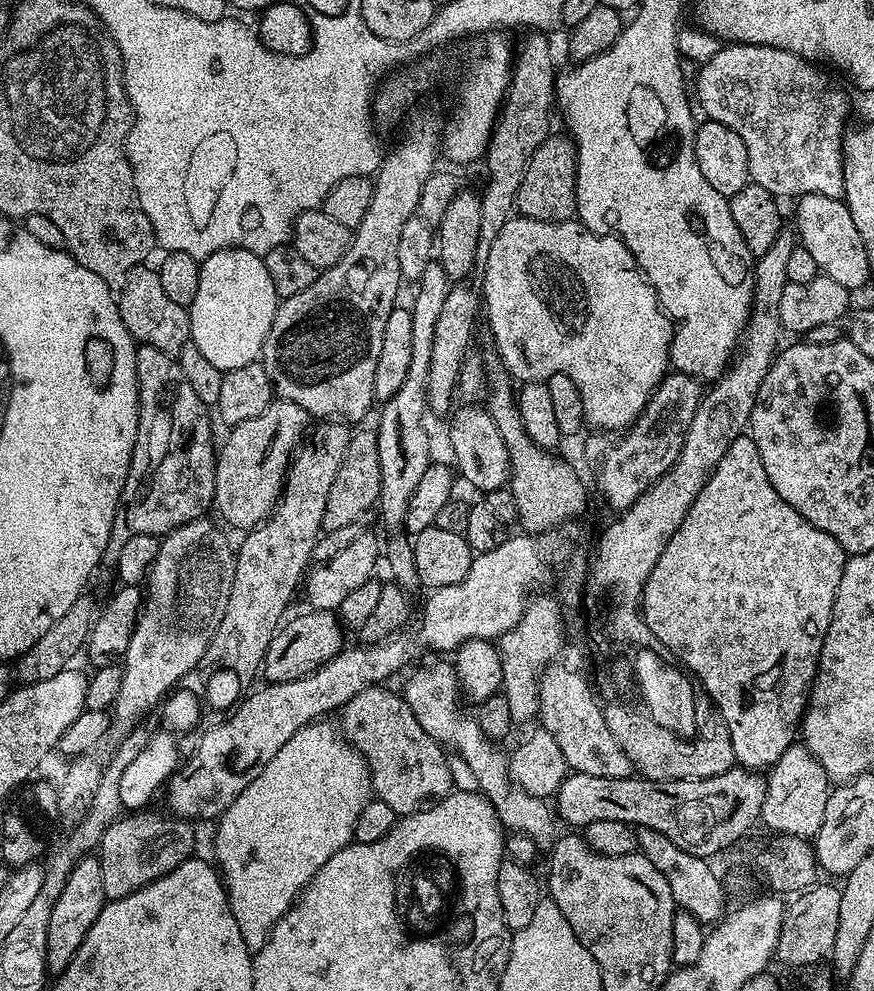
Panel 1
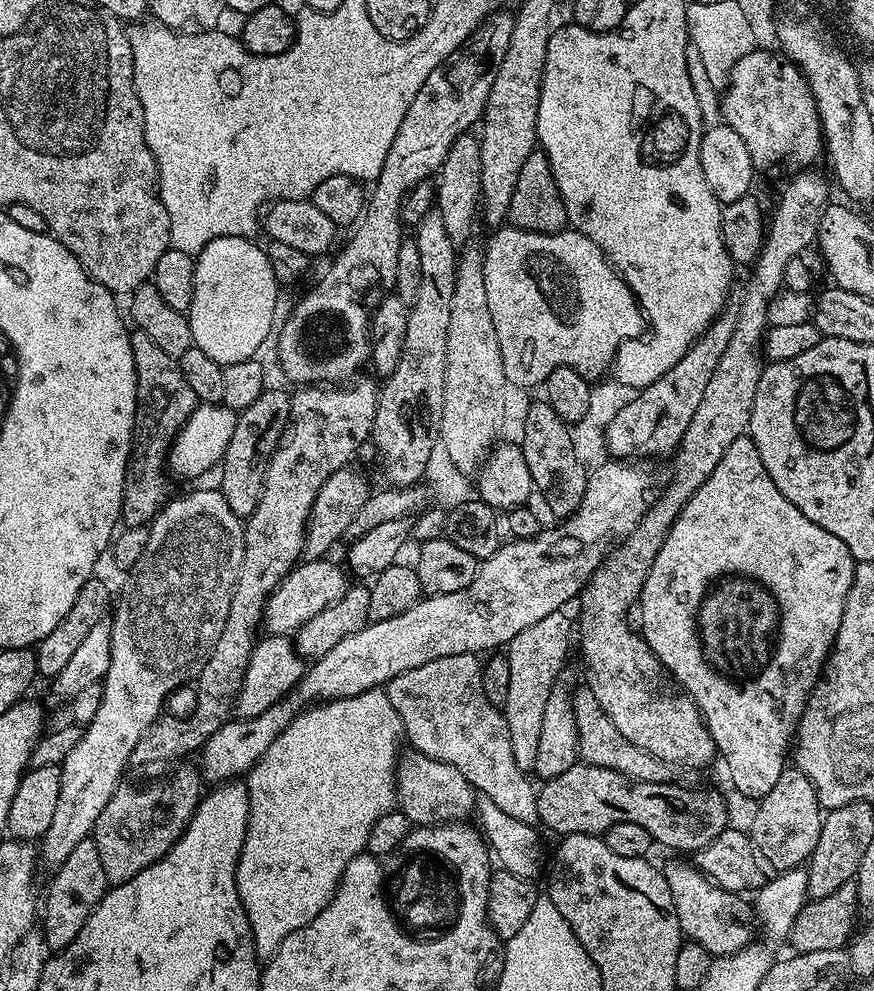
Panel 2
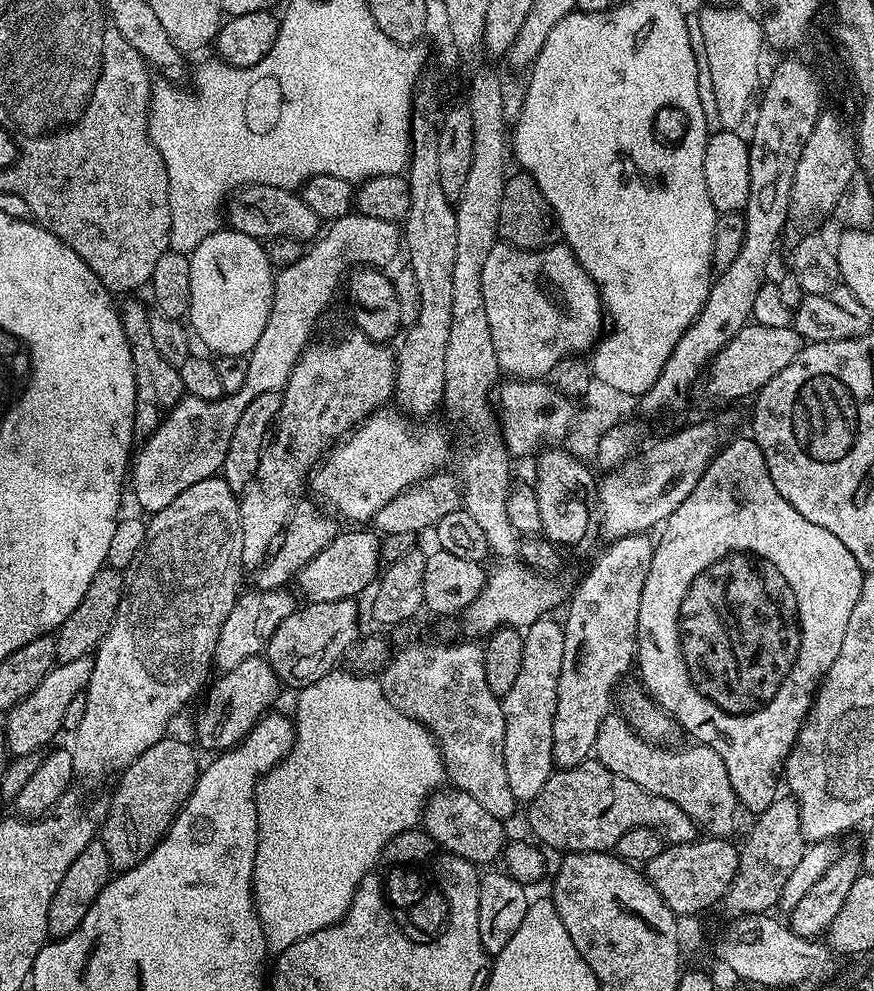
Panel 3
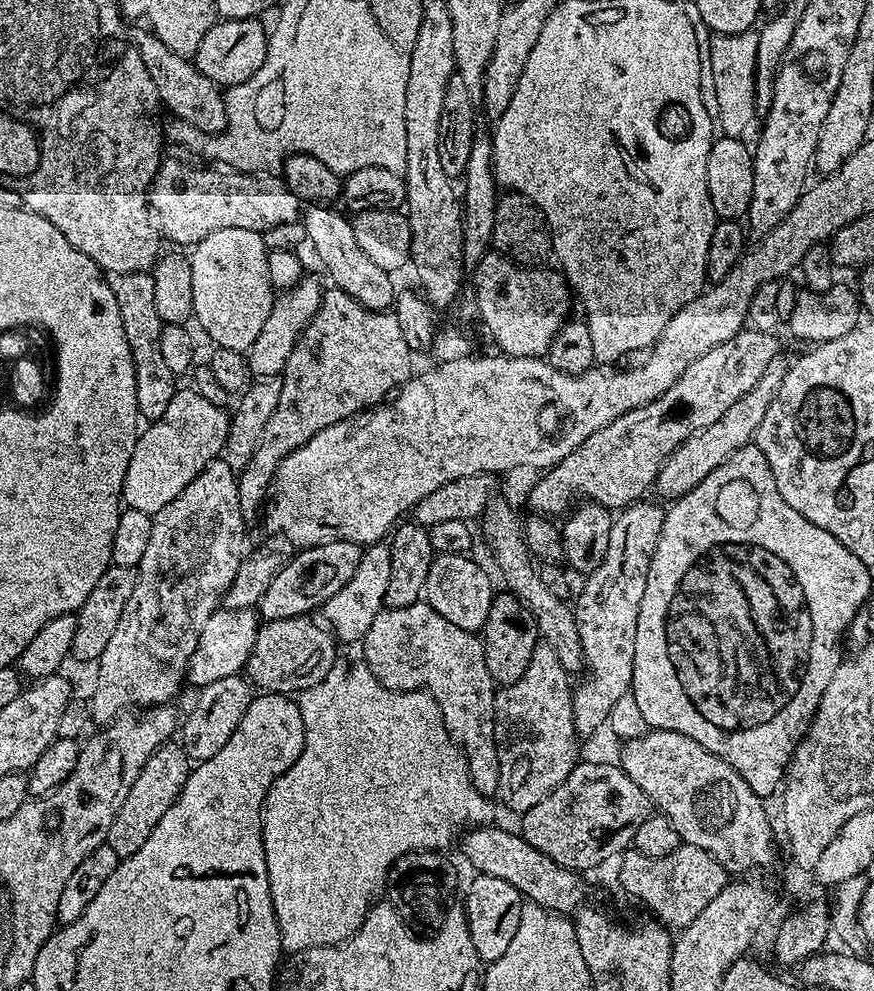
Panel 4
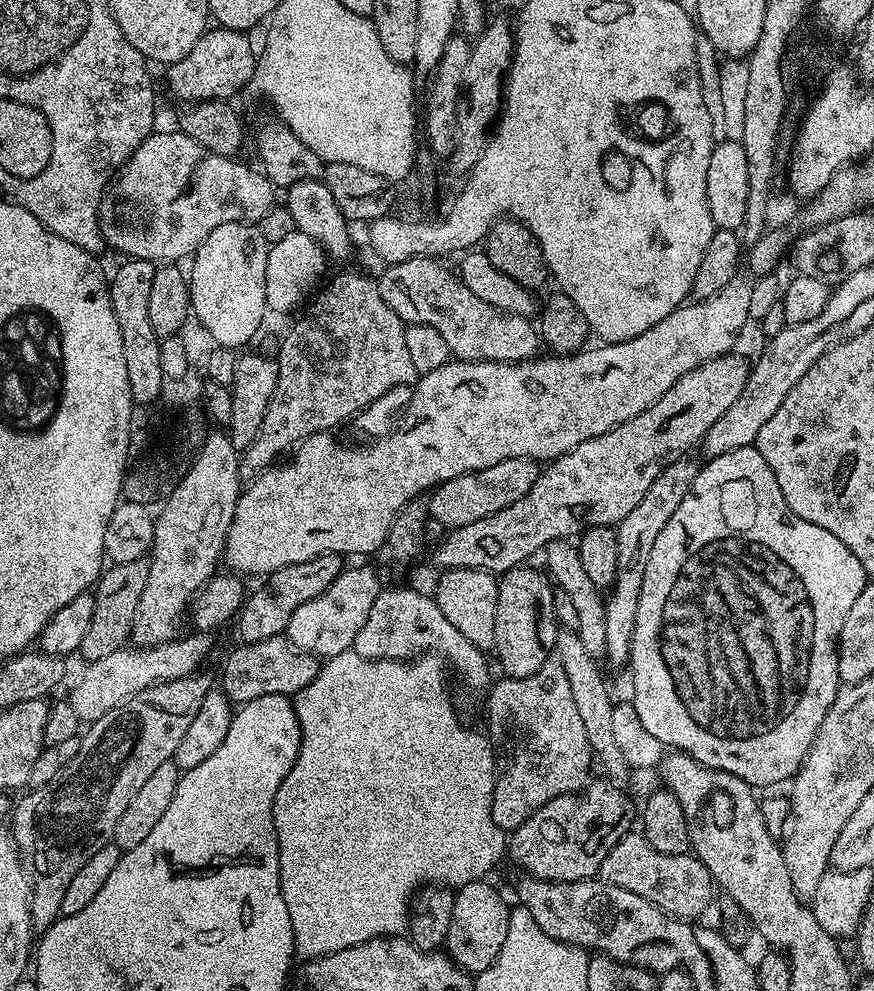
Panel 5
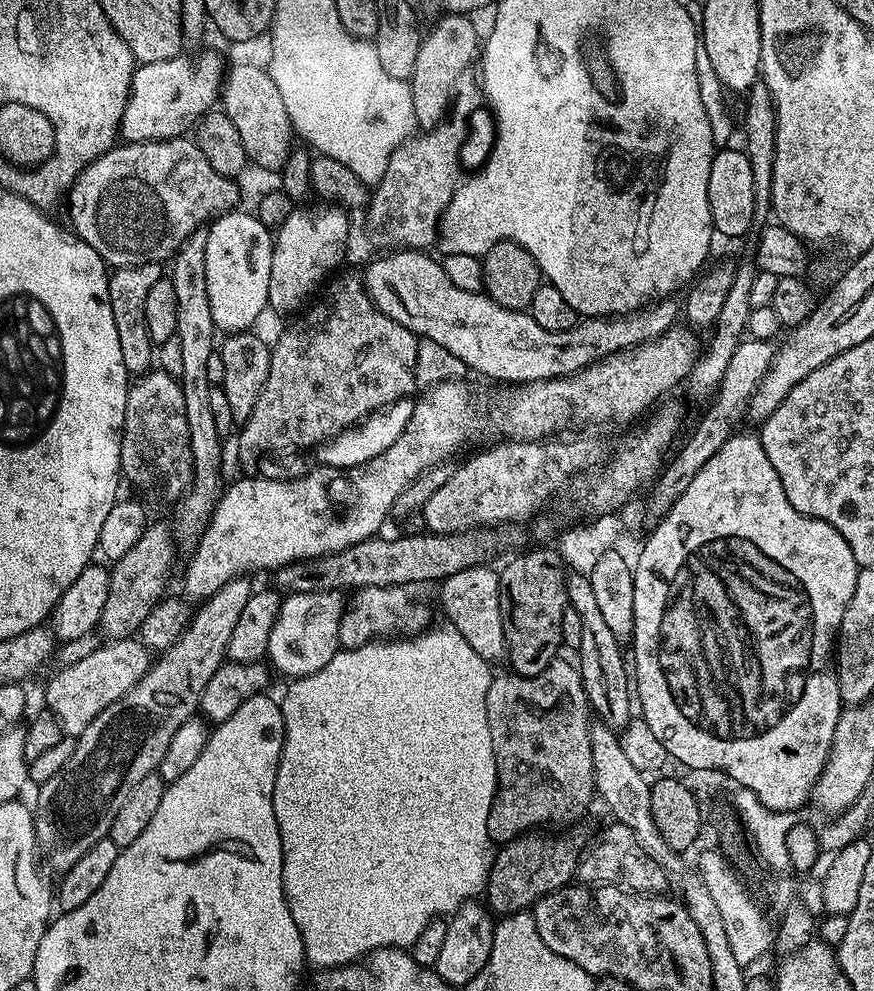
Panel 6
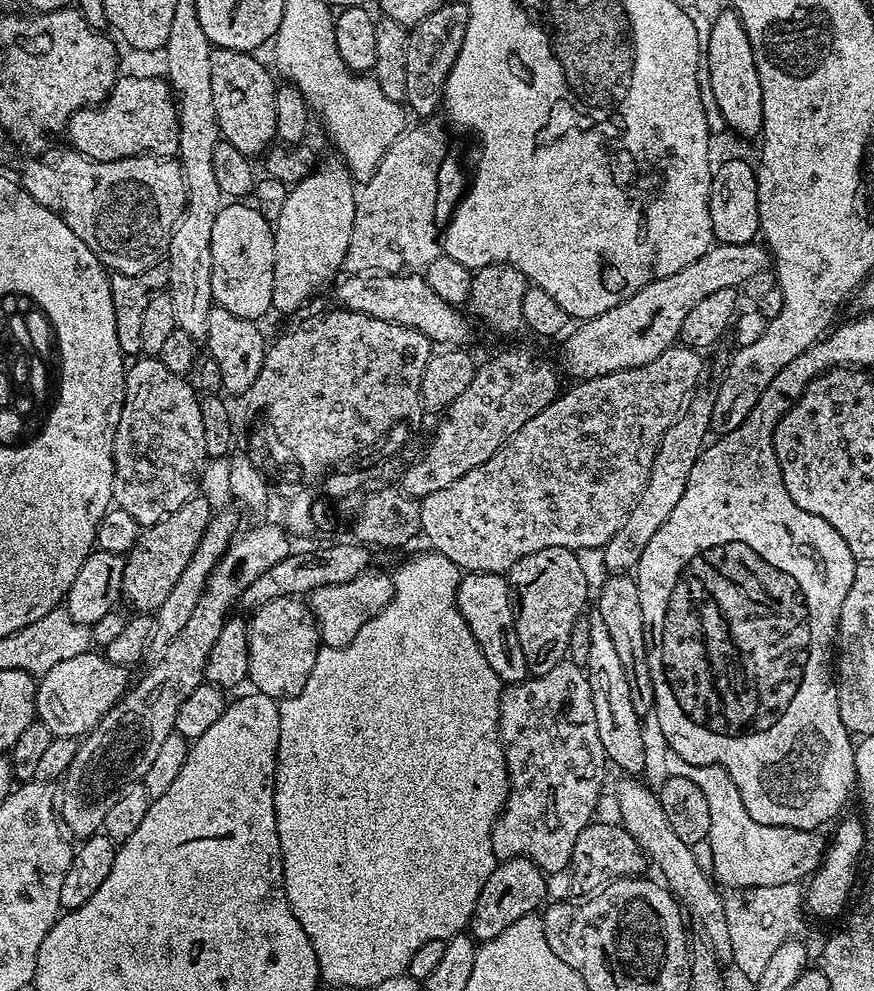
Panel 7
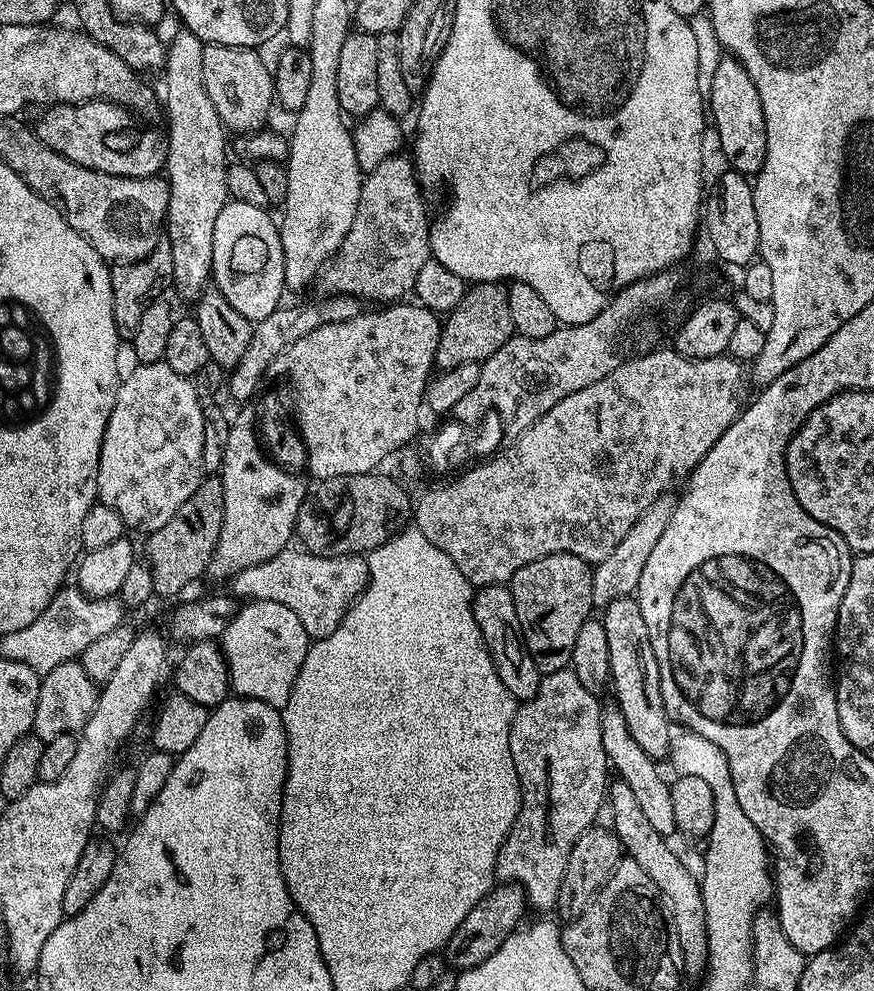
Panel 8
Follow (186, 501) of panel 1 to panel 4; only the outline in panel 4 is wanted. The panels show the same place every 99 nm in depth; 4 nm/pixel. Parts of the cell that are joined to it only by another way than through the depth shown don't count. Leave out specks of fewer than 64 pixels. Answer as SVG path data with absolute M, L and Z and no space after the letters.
M151 271L131 272L119 277L114 284L118 310L122 314L122 330L126 330L126 342L130 346L130 358L134 362L134 386L138 398L138 413L151 422L162 418L170 398L178 391L178 378L166 366L160 349L160 335L164 329L154 303L154 278Z

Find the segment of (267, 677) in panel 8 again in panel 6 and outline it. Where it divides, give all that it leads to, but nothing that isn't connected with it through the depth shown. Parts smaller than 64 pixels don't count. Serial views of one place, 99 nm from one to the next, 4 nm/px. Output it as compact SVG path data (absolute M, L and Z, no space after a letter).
M294 592L285 595L280 602L278 618L274 622L274 630L270 630L266 660L273 669L276 668L287 678L303 678L322 670L334 654L341 651L340 623L346 611L345 597L339 592Z

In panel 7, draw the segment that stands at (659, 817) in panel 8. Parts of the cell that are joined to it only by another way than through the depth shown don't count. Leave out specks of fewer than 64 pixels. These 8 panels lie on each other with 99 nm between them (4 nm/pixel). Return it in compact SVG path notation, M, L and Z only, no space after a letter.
M598 614L588 616L590 626L590 651L582 665L588 673L590 694L594 698L594 722L598 722L598 739L602 742L607 763L617 764L624 774L640 774L644 768L644 728L642 717L630 702L630 682L626 682L626 670L618 659L614 641L606 631L606 622Z

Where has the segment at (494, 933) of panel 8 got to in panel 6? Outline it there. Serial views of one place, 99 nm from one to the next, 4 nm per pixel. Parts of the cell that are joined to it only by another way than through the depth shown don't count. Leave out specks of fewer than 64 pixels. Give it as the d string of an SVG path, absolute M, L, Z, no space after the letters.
M525 834L509 840L492 858L492 869L486 885L486 904L497 917L531 909L543 896L561 891L573 883L578 863L576 844L566 837Z

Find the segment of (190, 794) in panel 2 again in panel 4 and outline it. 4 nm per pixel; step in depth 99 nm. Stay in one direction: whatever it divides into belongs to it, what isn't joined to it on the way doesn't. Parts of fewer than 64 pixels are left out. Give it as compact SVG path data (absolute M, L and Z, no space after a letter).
M169 742L163 744L142 766L142 774L134 781L134 786L130 786L130 794L126 794L126 802L122 802L122 810L114 818L114 826L110 826L110 834L106 841L121 858L134 854L150 838L150 830L158 826L158 818L174 806L174 802L182 794L182 790L188 781L190 771L190 761L185 754L183 747L179 743Z

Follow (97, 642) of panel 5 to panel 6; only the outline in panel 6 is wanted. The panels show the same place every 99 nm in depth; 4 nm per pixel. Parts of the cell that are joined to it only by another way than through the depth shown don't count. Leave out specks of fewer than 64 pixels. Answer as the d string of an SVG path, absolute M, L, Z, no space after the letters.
M152 522L142 538L138 538L136 545L128 553L122 554L122 558L114 561L110 568L110 594L106 598L99 626L99 631L109 641L126 640L139 633L142 622L146 622L146 614L150 614L150 610L154 610L154 606L165 595L164 587L168 584L176 552L178 545L169 525L167 528L164 524Z

